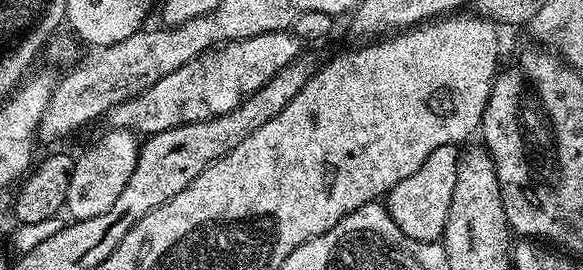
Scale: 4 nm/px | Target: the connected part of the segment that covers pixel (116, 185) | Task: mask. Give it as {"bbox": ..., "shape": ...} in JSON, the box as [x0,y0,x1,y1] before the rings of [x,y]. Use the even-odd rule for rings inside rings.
{"bbox":[66,129,140,219],"shape":[[[108,129],[108,134],[103,134],[83,155],[75,158],[75,167],[69,180],[69,192],[67,193],[66,213],[71,213],[72,219],[101,216],[109,211],[117,201],[117,196],[125,189],[125,184],[129,181],[129,176],[137,165],[138,154],[140,149],[140,139],[133,130]]]}

